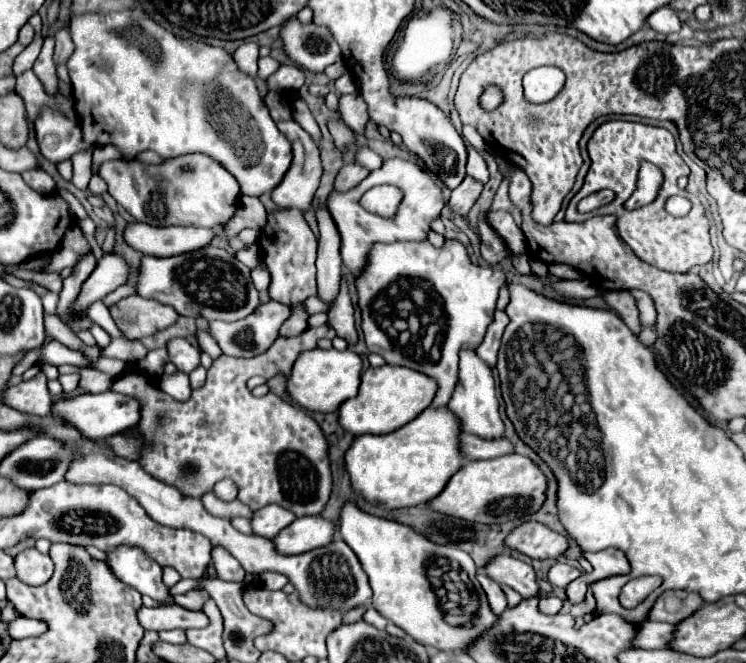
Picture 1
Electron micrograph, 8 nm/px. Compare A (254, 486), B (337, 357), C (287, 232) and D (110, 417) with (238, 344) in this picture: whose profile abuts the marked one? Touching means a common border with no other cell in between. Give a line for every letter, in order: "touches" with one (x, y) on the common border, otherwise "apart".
A: touches (255, 355)
B: apart
C: touches (285, 306)
D: apart

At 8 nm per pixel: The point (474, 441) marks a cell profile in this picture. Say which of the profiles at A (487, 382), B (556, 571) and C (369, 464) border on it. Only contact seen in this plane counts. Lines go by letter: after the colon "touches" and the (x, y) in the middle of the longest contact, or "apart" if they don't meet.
A: touches (482, 436)
B: apart
C: touches (461, 447)

